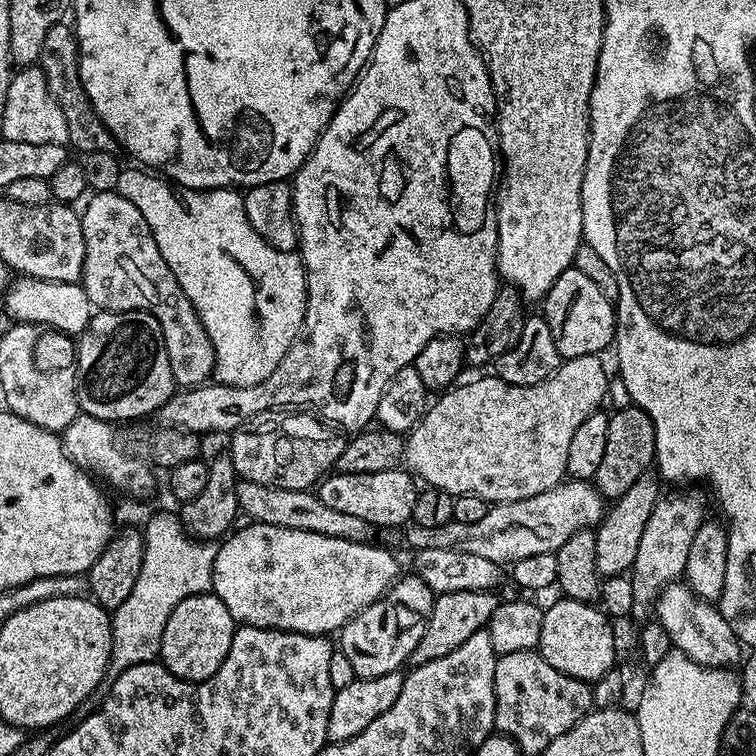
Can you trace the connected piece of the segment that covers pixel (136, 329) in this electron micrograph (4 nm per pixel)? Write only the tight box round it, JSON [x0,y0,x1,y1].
[76,311,174,422]

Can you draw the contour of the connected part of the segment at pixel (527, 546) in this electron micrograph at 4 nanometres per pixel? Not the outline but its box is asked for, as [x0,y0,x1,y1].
[404,479,605,566]

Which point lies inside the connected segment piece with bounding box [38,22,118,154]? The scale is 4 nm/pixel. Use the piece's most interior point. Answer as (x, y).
(59, 59)

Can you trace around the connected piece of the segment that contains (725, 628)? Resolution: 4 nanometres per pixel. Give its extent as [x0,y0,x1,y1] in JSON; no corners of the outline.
[654,583,742,669]

